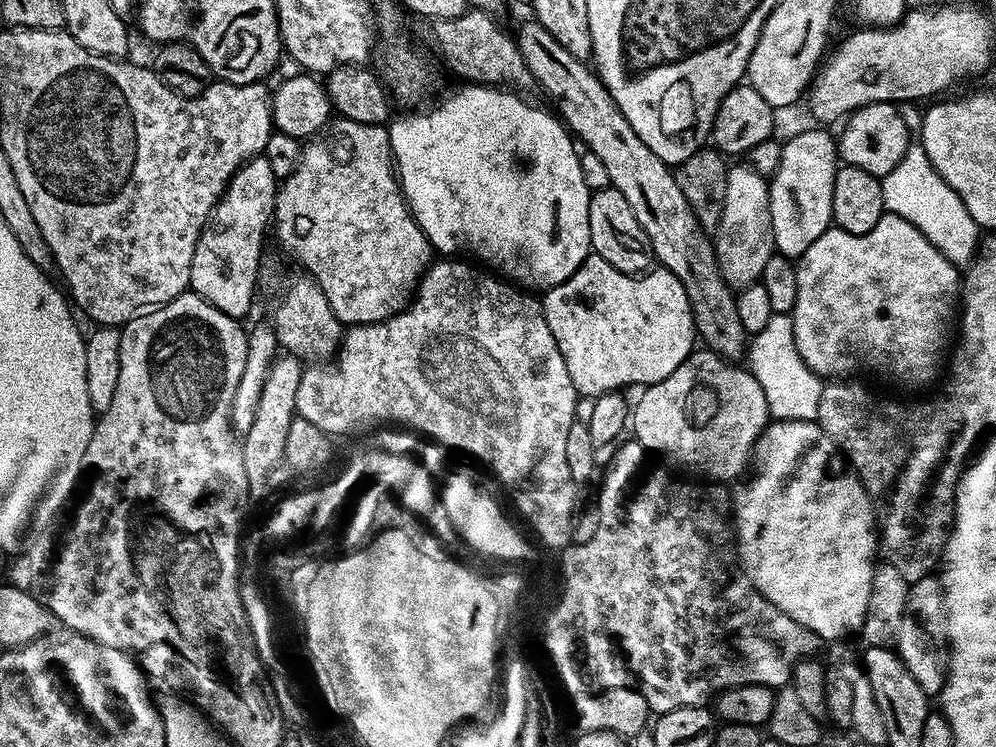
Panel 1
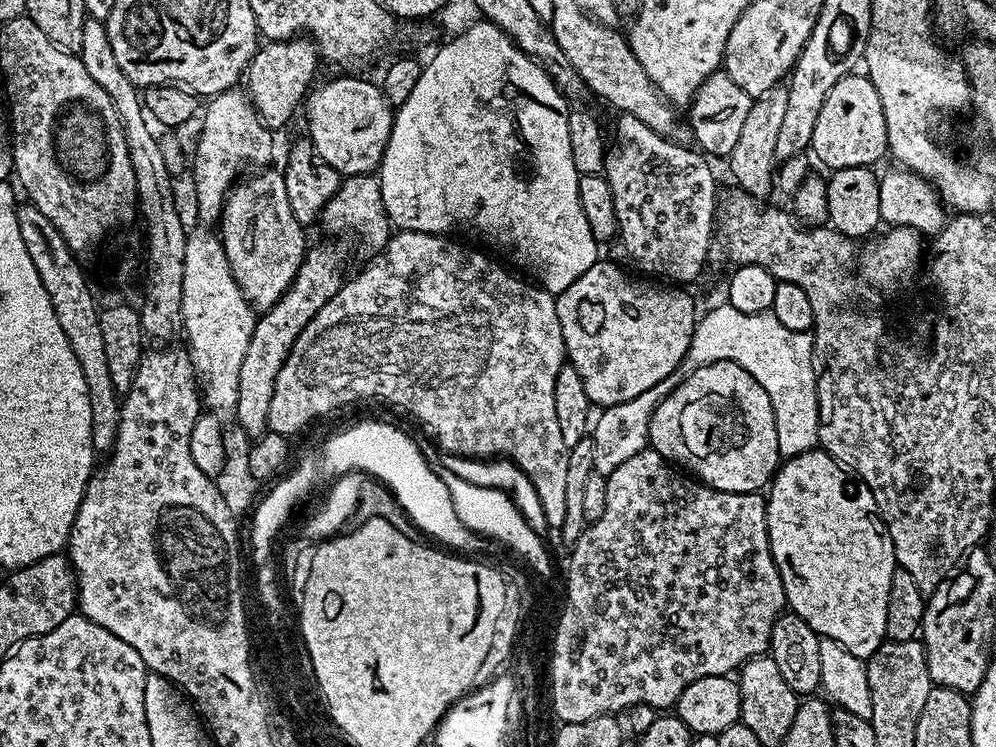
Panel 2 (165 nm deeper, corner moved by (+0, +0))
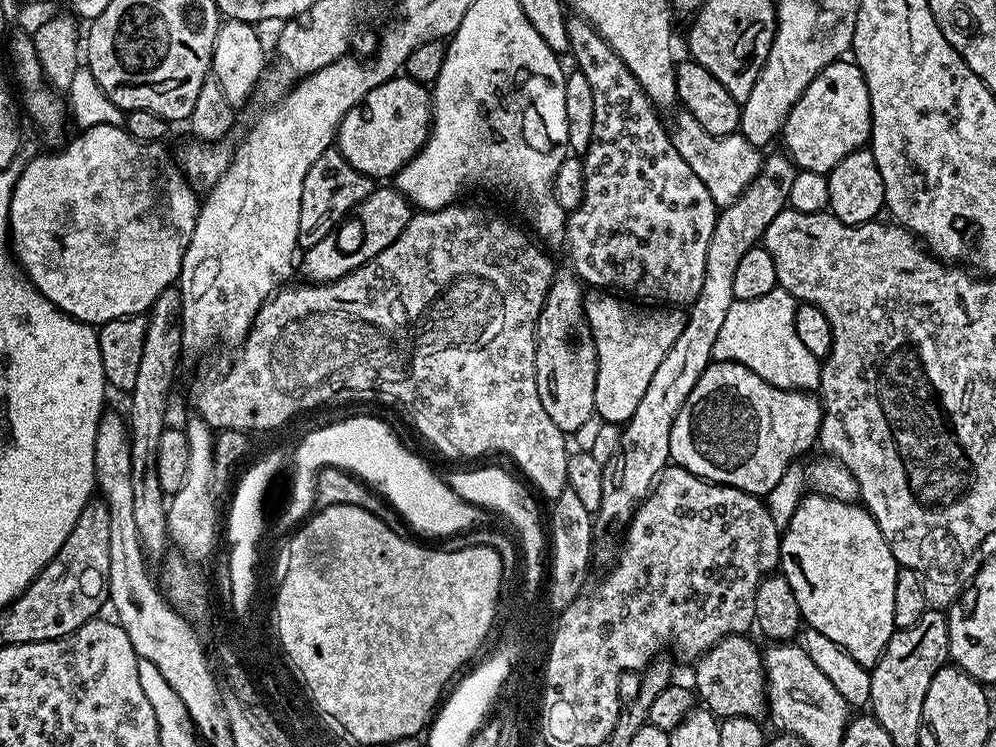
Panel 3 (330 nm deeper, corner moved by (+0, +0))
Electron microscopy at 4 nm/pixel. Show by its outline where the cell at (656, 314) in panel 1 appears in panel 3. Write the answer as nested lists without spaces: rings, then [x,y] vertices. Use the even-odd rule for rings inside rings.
[[[608,290],[589,291],[584,297],[584,313],[598,354],[595,413],[601,416],[605,424],[623,426],[634,410],[638,410],[638,402],[642,402],[642,394],[646,394],[646,386],[650,386],[654,370],[658,370],[662,358],[666,358],[666,350],[670,350],[678,334],[682,334],[686,316],[672,306],[627,304],[619,298],[624,299]]]

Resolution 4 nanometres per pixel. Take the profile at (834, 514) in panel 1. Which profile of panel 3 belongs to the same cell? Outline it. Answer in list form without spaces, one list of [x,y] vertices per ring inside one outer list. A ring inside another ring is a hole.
[[[819,494],[805,495],[800,505],[794,510],[794,516],[790,518],[788,527],[783,529],[780,538],[780,562],[778,568],[786,578],[786,582],[790,582],[790,590],[794,590],[794,598],[798,598],[800,618],[807,627],[818,630],[818,634],[826,634],[826,638],[830,638],[830,642],[842,646],[842,650],[846,650],[852,655],[854,662],[858,662],[866,669],[870,670],[879,662],[880,655],[884,652],[884,647],[890,642],[893,632],[897,631],[896,623],[894,622],[894,582],[896,581],[898,565],[890,546],[886,542],[886,538],[882,538],[882,530],[878,530],[878,522],[868,513],[867,508],[856,502],[835,500],[829,496]]]

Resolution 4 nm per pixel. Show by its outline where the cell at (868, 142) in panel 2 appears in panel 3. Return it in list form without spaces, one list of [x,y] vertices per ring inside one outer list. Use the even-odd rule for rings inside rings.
[[[841,58],[835,60],[830,66],[823,68],[806,86],[802,98],[790,110],[782,131],[783,151],[791,156],[797,169],[806,172],[829,173],[842,158],[846,158],[852,152],[861,151],[869,143],[872,135],[872,111],[870,110],[870,94],[864,81],[864,75],[859,66],[851,59]]]

